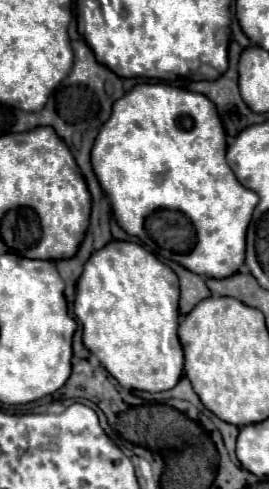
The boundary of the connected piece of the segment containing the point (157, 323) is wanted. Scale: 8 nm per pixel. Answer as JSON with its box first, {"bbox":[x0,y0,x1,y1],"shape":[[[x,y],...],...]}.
{"bbox":[74,242,184,392],"shape":[[[108,242],[102,250],[96,250],[84,266],[84,272],[76,284],[74,314],[84,326],[84,346],[96,354],[100,364],[118,380],[122,388],[164,392],[176,386],[182,376],[184,354],[178,342],[178,278],[162,264],[152,252],[144,250],[136,242]]]}

